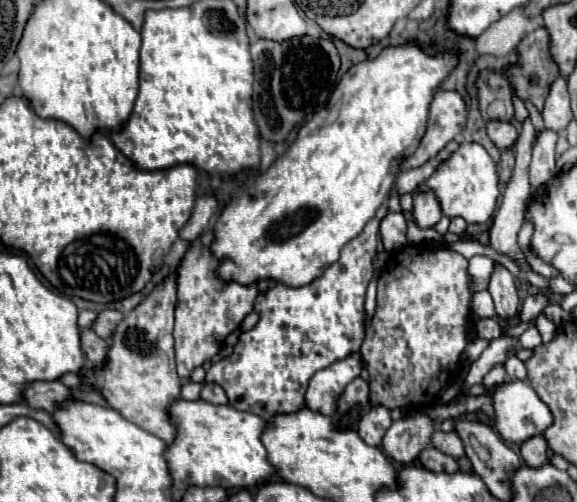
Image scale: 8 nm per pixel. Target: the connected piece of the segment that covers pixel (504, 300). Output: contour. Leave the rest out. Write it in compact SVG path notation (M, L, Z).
M497 264L493 268L491 280L489 280L489 294L493 296L497 316L501 316L505 320L517 316L519 298L517 298L515 280L513 280L511 272L503 264Z

